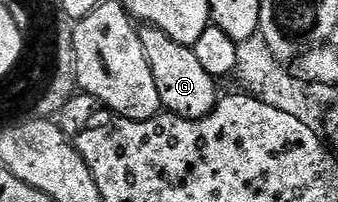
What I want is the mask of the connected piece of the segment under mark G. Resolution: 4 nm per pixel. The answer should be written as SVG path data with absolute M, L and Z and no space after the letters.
M150 24L140 25L138 32L141 48L145 48L145 60L149 60L149 68L153 68L153 80L157 84L157 96L161 96L163 110L189 120L201 120L213 113L221 97L220 83L205 72L192 47L177 43L161 28Z

